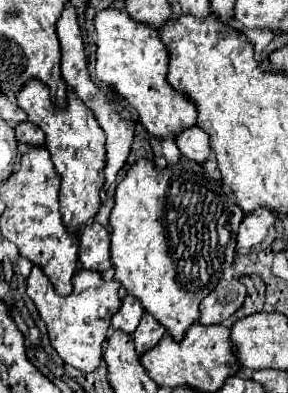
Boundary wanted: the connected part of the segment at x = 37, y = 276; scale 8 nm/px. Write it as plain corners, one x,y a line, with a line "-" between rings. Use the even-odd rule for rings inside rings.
33,265
31,275
27,279
27,295
35,301
39,315
47,325
51,343
55,351
61,355
61,359
65,359
65,363
81,371
93,371
99,367
103,357
103,341
107,337
107,327
111,323
111,317
121,307
119,287
121,283
105,281
97,271
87,271
79,267
73,275
73,293
61,297
53,291
53,285
43,275
43,271
37,265

